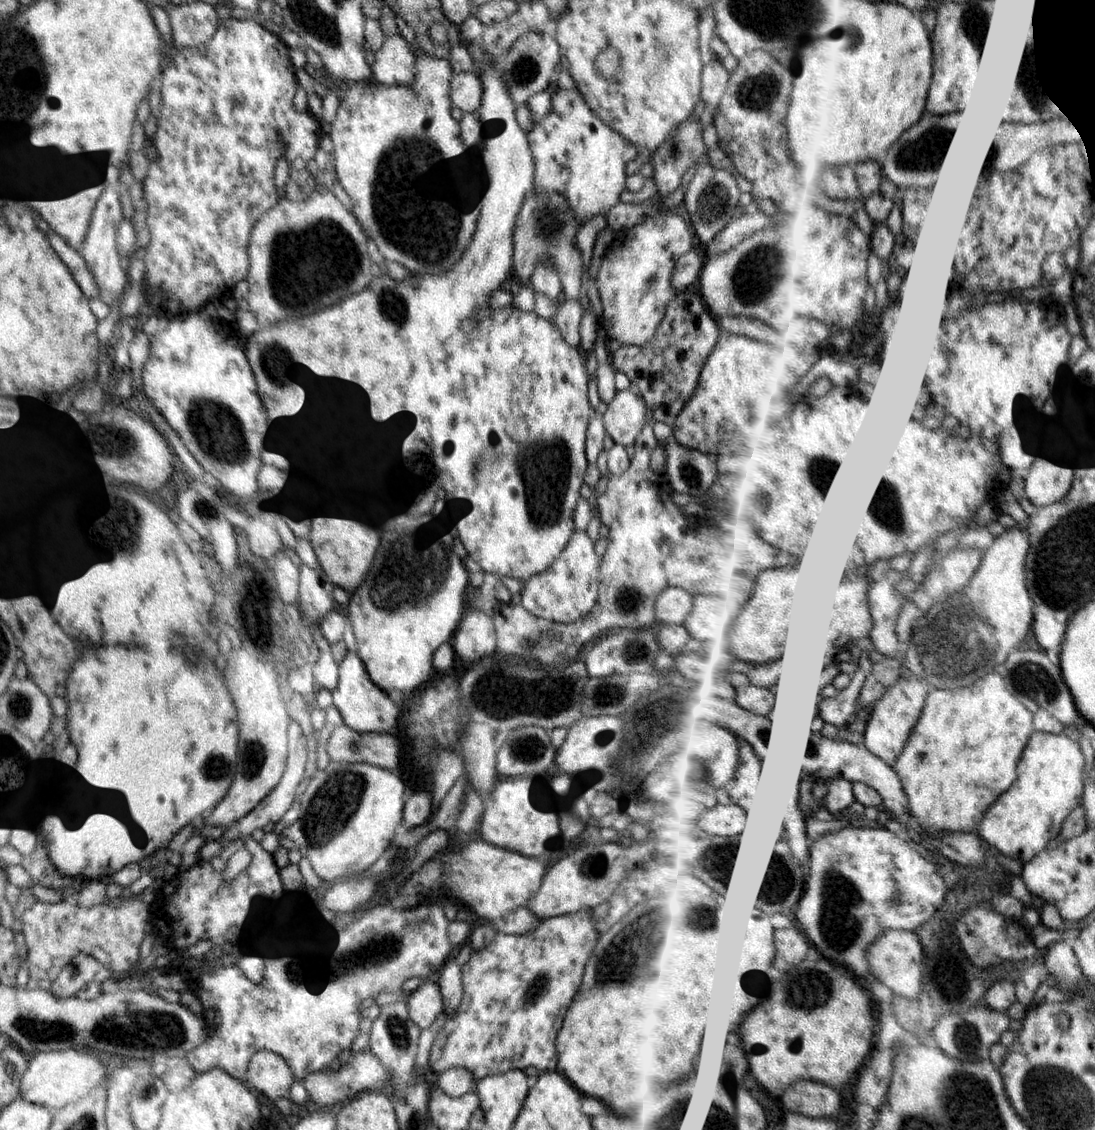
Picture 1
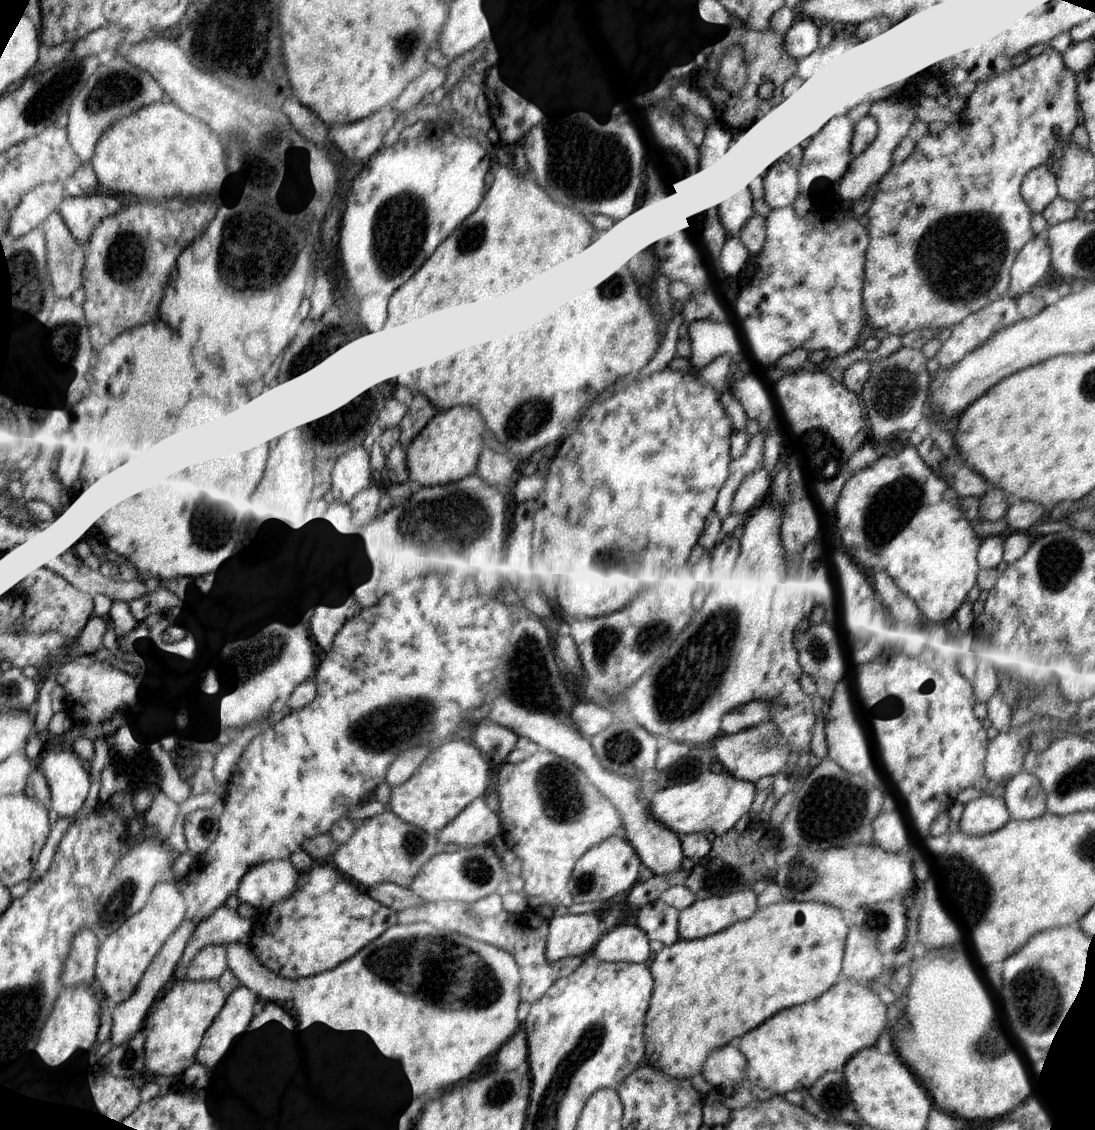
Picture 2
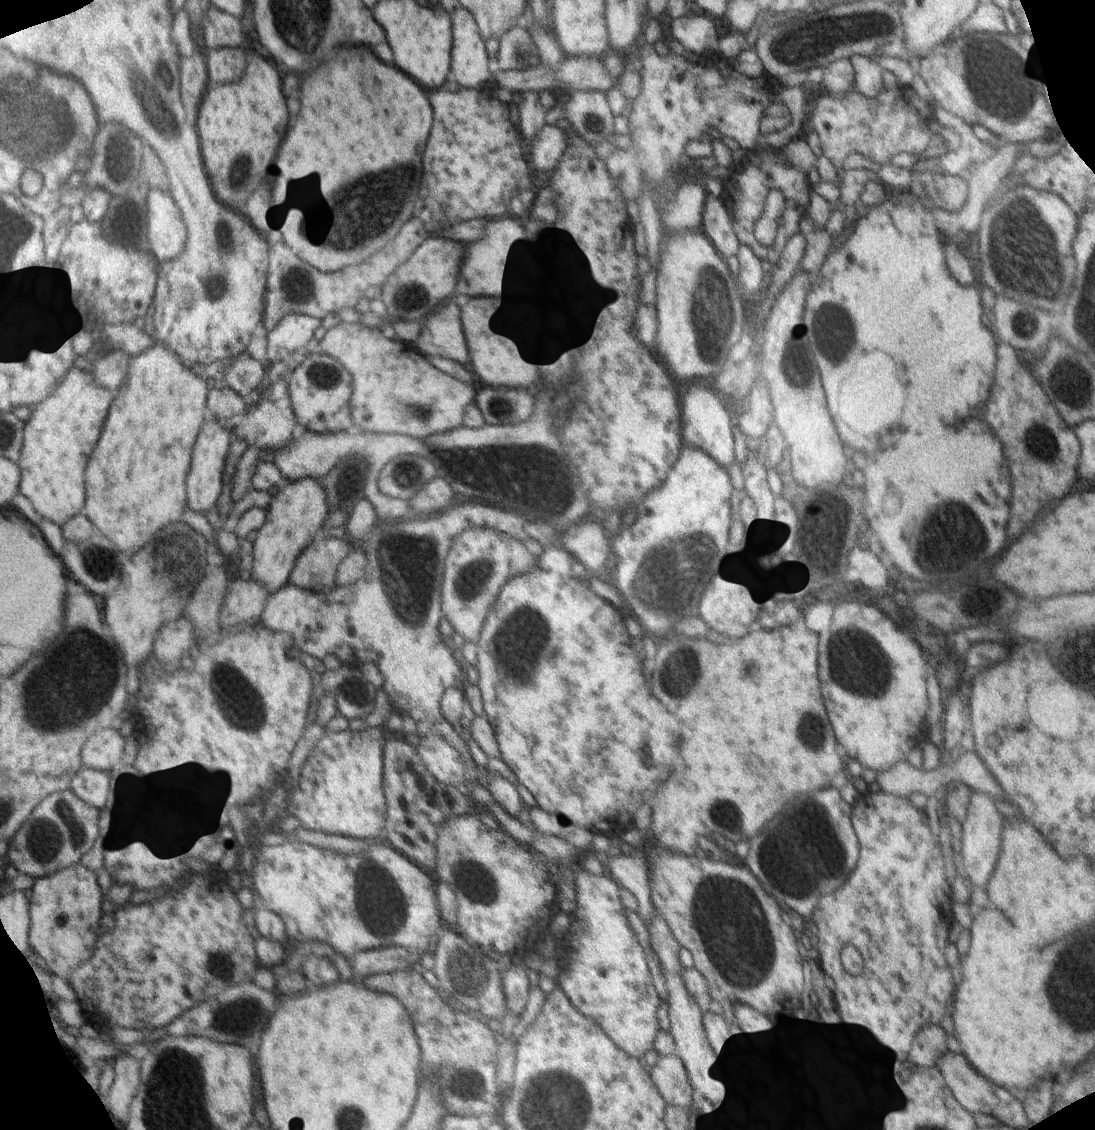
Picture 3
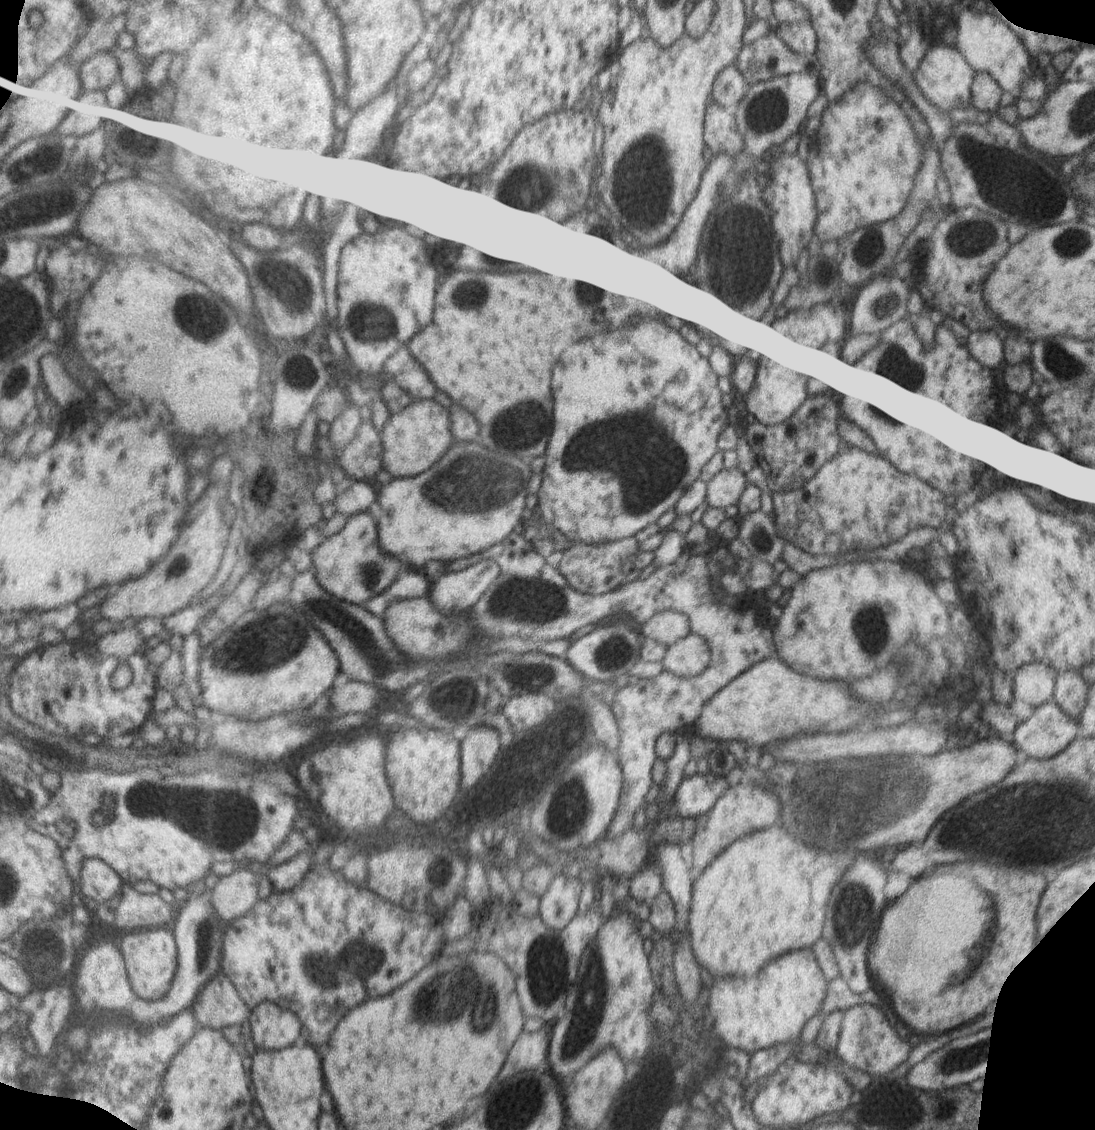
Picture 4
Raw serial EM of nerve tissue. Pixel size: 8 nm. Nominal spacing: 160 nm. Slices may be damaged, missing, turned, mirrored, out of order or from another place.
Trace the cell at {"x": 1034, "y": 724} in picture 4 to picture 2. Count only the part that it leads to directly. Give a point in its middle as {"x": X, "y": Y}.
{"x": 985, "y": 813}

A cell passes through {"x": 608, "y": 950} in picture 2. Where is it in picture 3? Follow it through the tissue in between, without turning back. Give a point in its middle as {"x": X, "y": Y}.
{"x": 243, "y": 373}

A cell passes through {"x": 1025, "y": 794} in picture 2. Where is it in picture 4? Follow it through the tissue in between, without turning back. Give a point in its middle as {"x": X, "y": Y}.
{"x": 1069, "y": 688}

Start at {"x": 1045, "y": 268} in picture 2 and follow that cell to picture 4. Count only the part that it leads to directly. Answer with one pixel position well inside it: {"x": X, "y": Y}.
{"x": 985, "y": 93}

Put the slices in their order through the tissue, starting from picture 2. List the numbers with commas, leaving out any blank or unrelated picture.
2, 3, 1, 4

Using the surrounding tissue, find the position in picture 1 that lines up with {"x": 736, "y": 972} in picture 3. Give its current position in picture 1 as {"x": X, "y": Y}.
{"x": 431, "y": 148}

